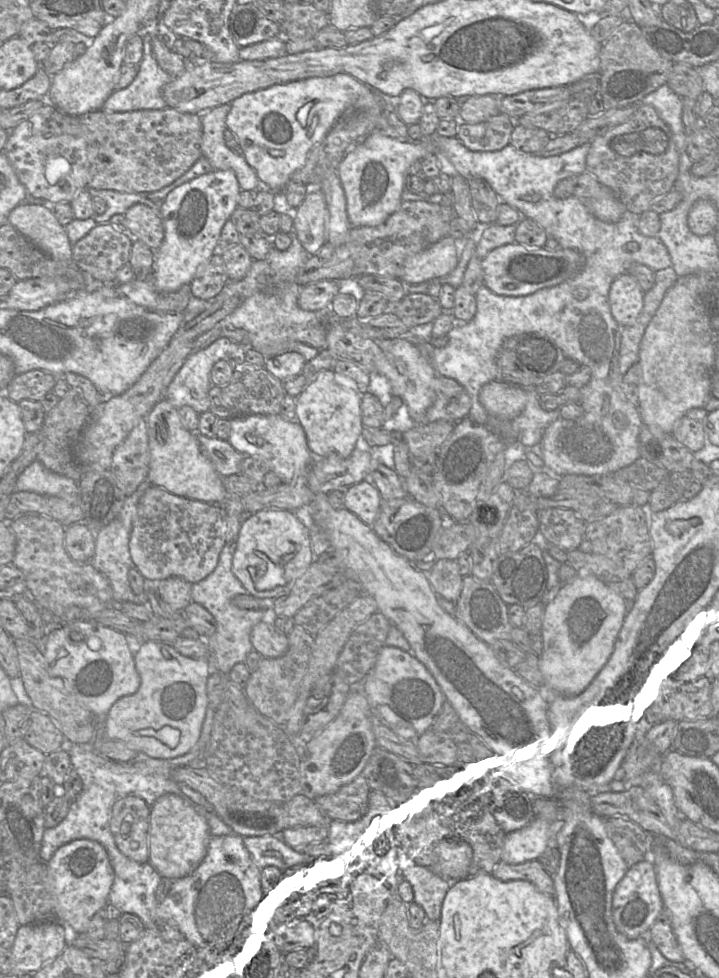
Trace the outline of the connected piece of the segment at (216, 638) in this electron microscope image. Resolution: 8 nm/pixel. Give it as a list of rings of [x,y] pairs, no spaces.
[[[244,515],[227,516],[225,544],[214,570],[191,586],[191,601],[203,606],[216,621],[215,633],[205,639],[209,649],[208,661],[213,670],[227,675],[237,663],[245,662],[247,655],[253,649],[250,638],[253,626],[263,620],[274,626],[274,619],[268,617],[268,611],[271,609],[240,609],[233,604],[236,595],[248,593],[232,572],[232,558],[243,517]]]

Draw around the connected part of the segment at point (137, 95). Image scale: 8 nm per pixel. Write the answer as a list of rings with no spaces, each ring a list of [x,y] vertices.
[[[152,36],[143,37],[143,57],[133,82],[123,89],[116,89],[104,102],[101,109],[107,112],[126,112],[135,110],[158,110],[167,107],[163,88],[173,79],[157,63],[152,50]]]

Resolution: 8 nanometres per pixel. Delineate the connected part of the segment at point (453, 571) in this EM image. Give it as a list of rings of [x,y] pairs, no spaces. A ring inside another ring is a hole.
[[[439,560],[426,573],[430,585],[439,597],[456,603],[461,595],[463,576],[457,560]]]

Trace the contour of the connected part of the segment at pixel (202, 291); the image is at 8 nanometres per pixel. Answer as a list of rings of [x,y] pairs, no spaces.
[[[215,252],[198,268],[190,283],[190,291],[193,297],[211,300],[221,292],[227,281],[222,256]]]

